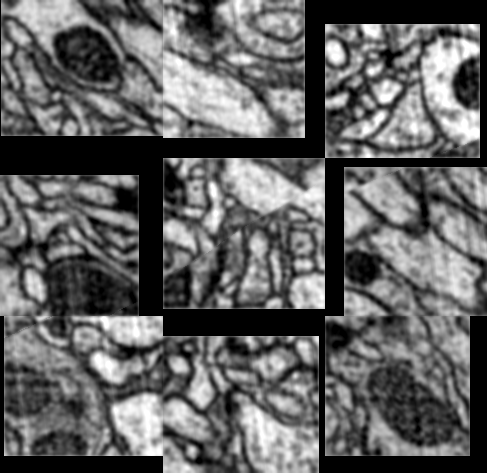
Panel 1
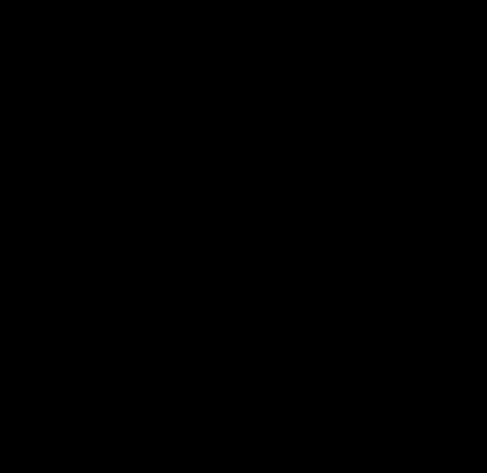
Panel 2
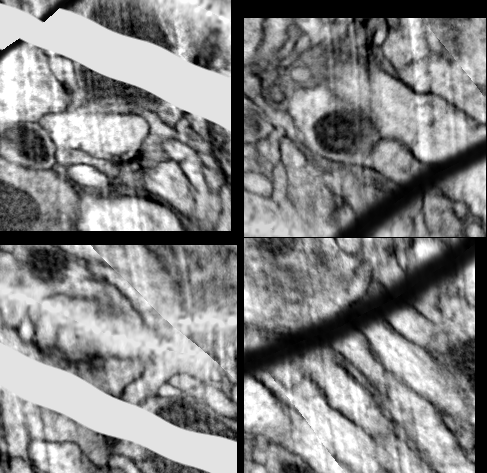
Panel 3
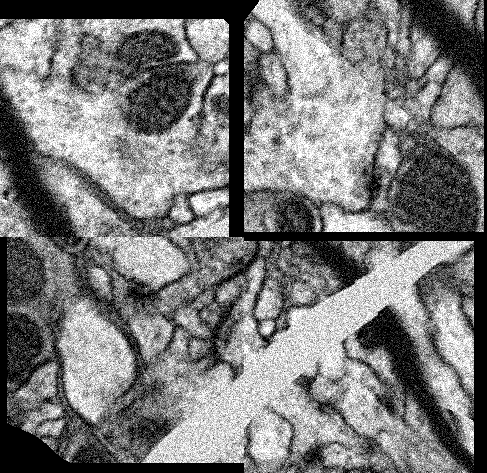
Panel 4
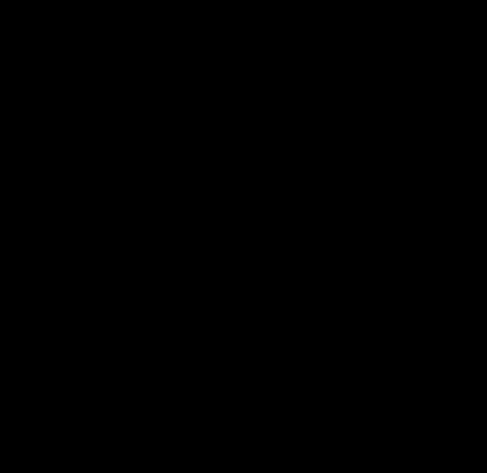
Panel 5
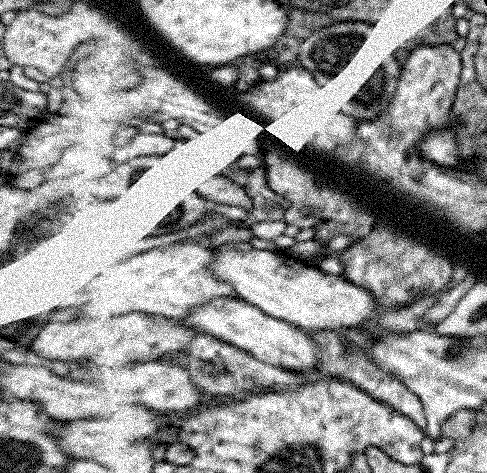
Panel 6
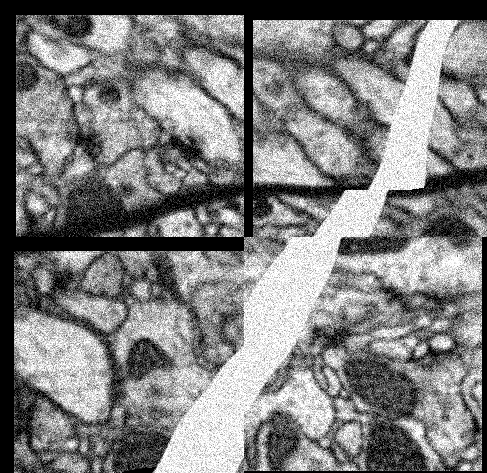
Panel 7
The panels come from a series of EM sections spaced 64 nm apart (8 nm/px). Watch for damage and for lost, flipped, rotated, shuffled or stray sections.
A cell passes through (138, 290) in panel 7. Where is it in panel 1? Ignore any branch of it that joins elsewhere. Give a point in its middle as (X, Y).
(180, 366)

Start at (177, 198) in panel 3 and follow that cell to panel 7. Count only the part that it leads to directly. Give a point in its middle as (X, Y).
(108, 316)

